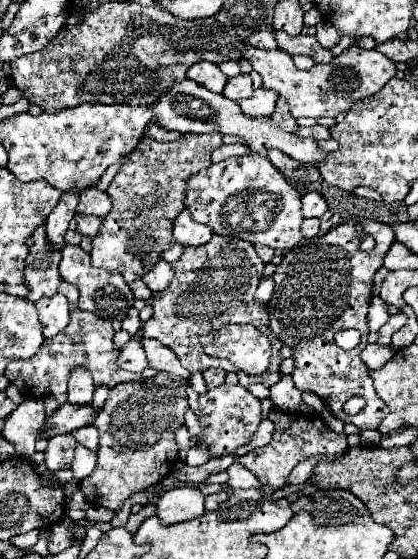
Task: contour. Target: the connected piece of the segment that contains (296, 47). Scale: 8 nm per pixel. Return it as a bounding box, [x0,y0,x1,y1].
[274,32,334,64]

